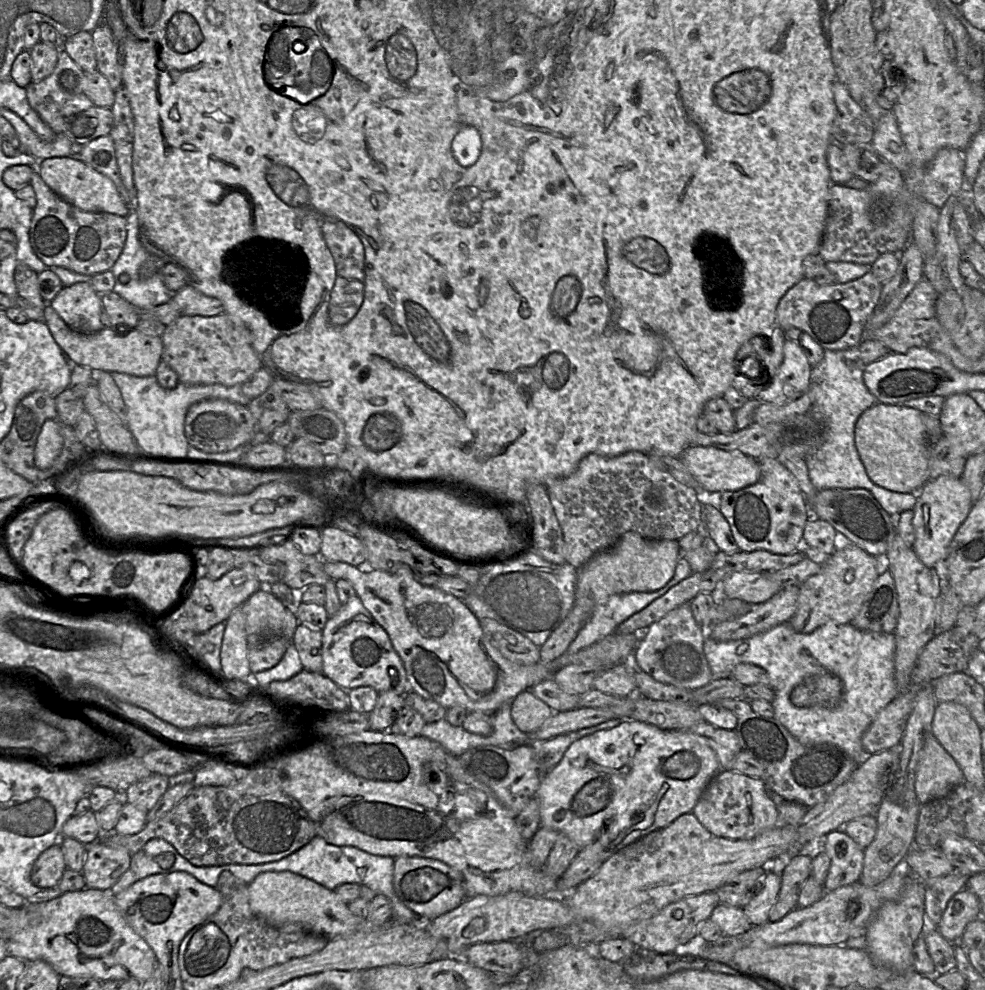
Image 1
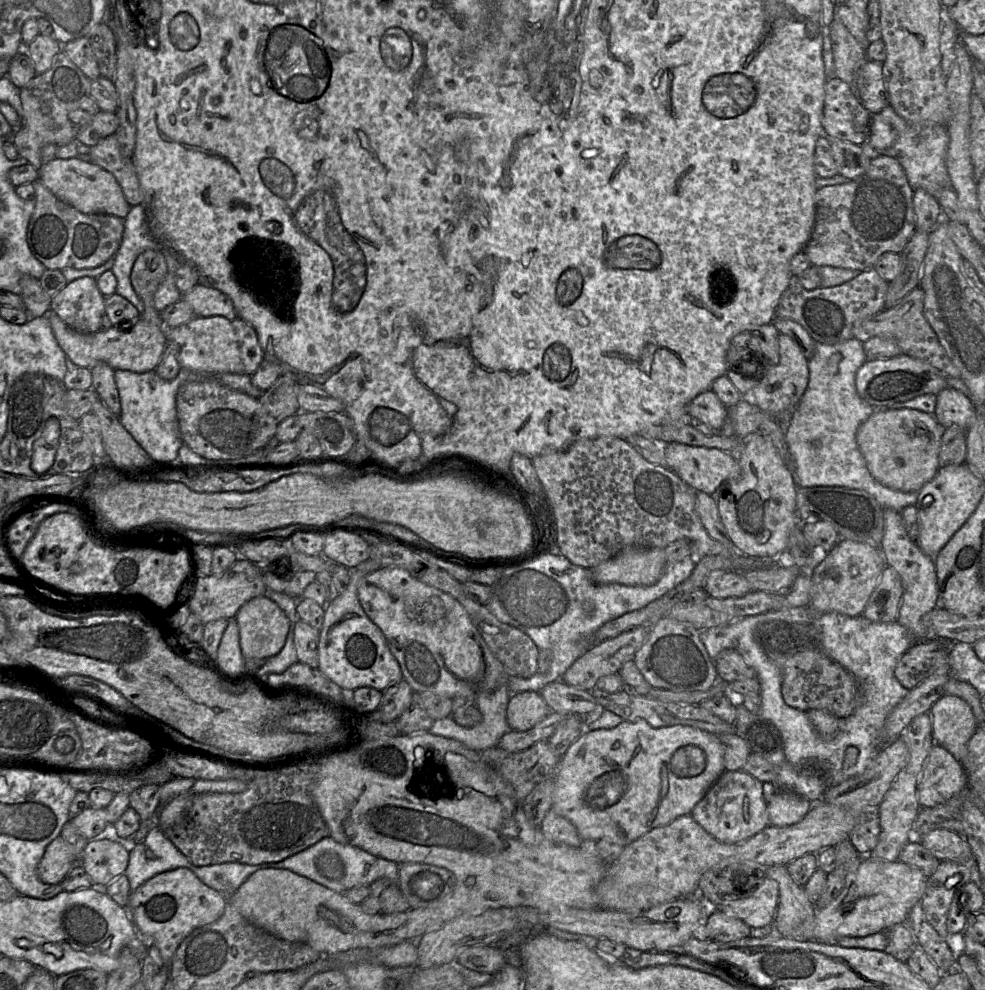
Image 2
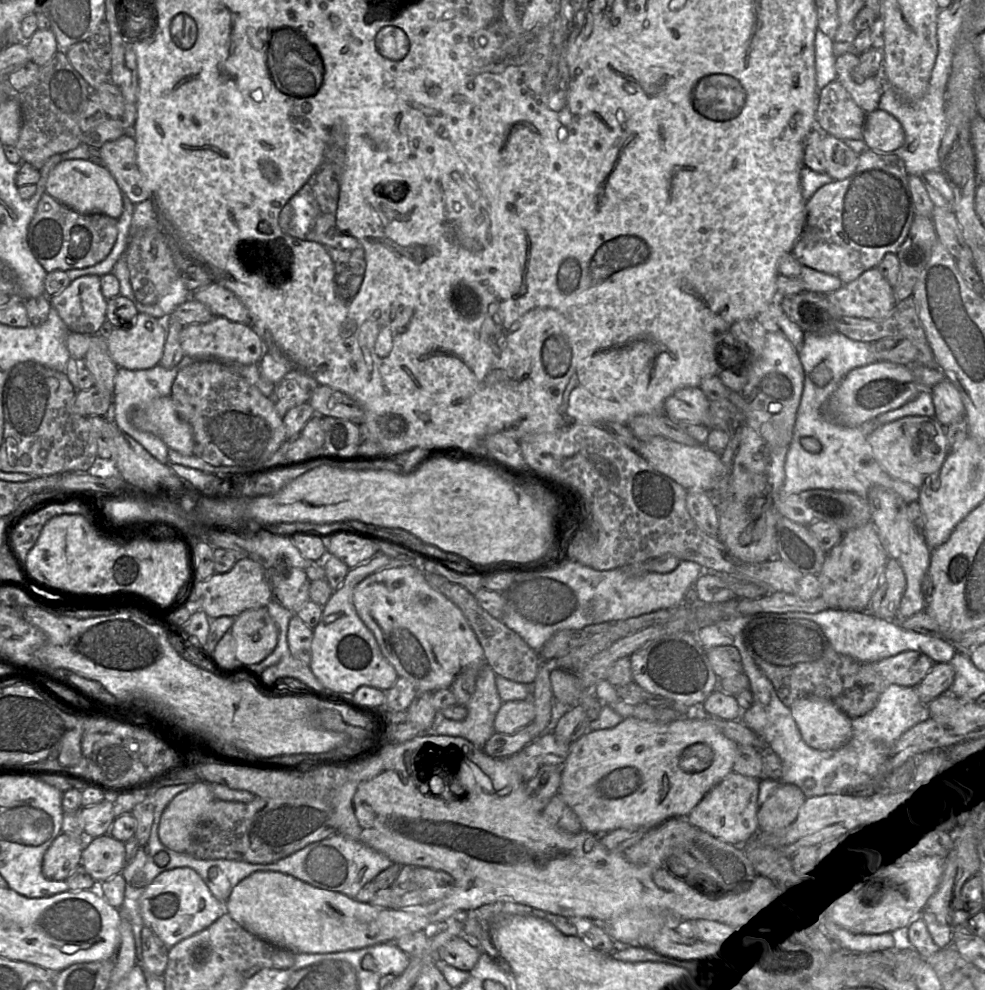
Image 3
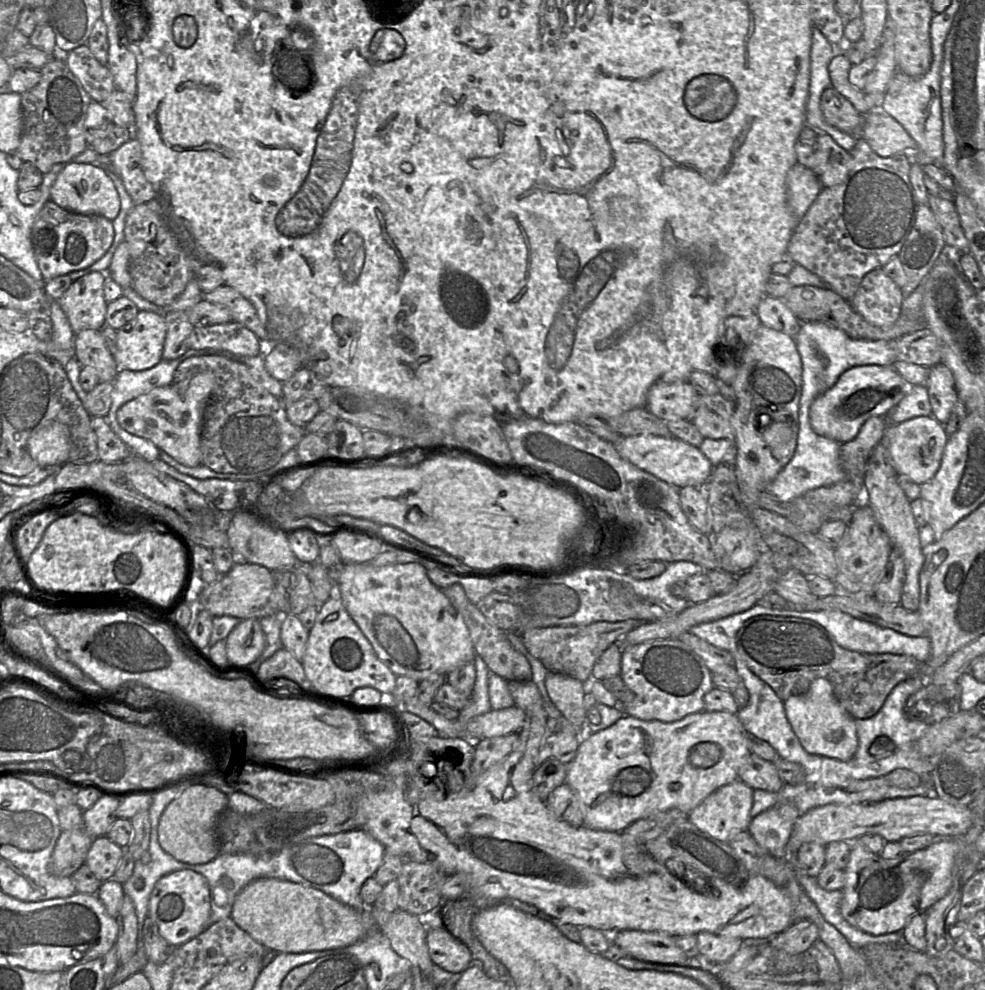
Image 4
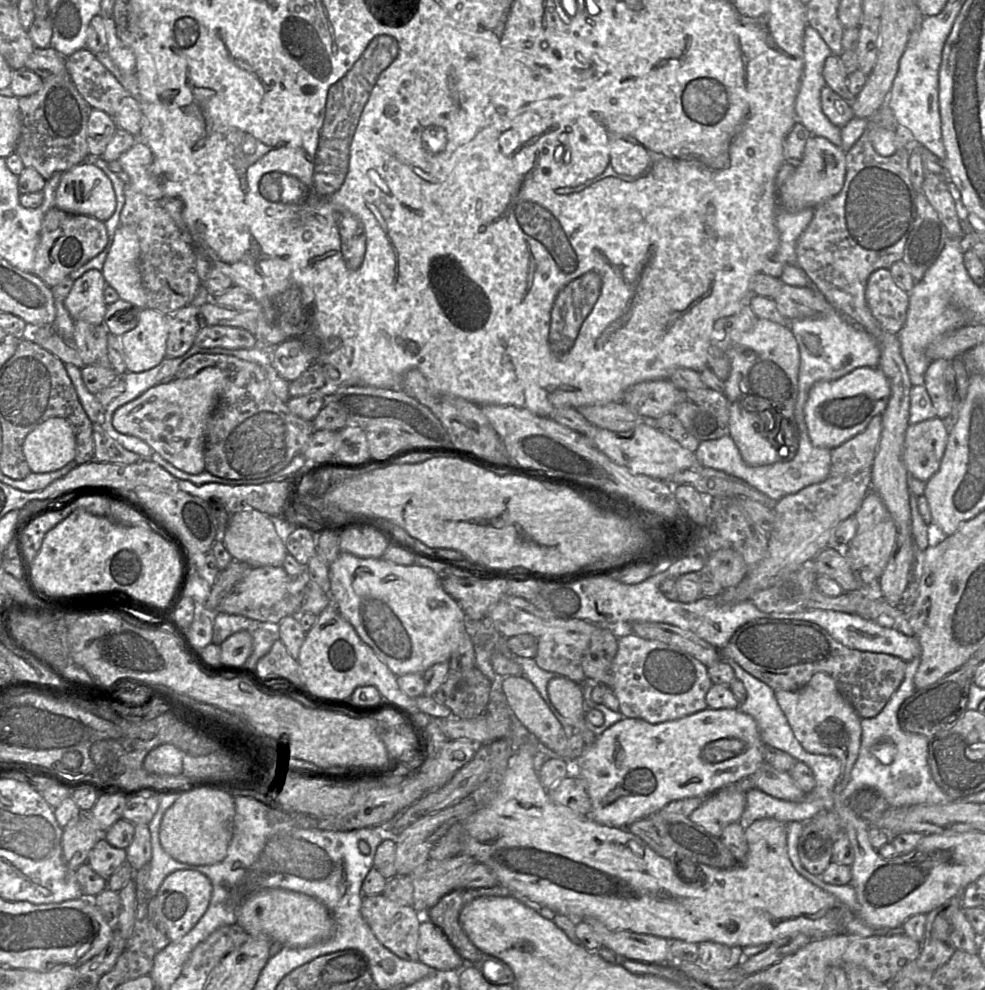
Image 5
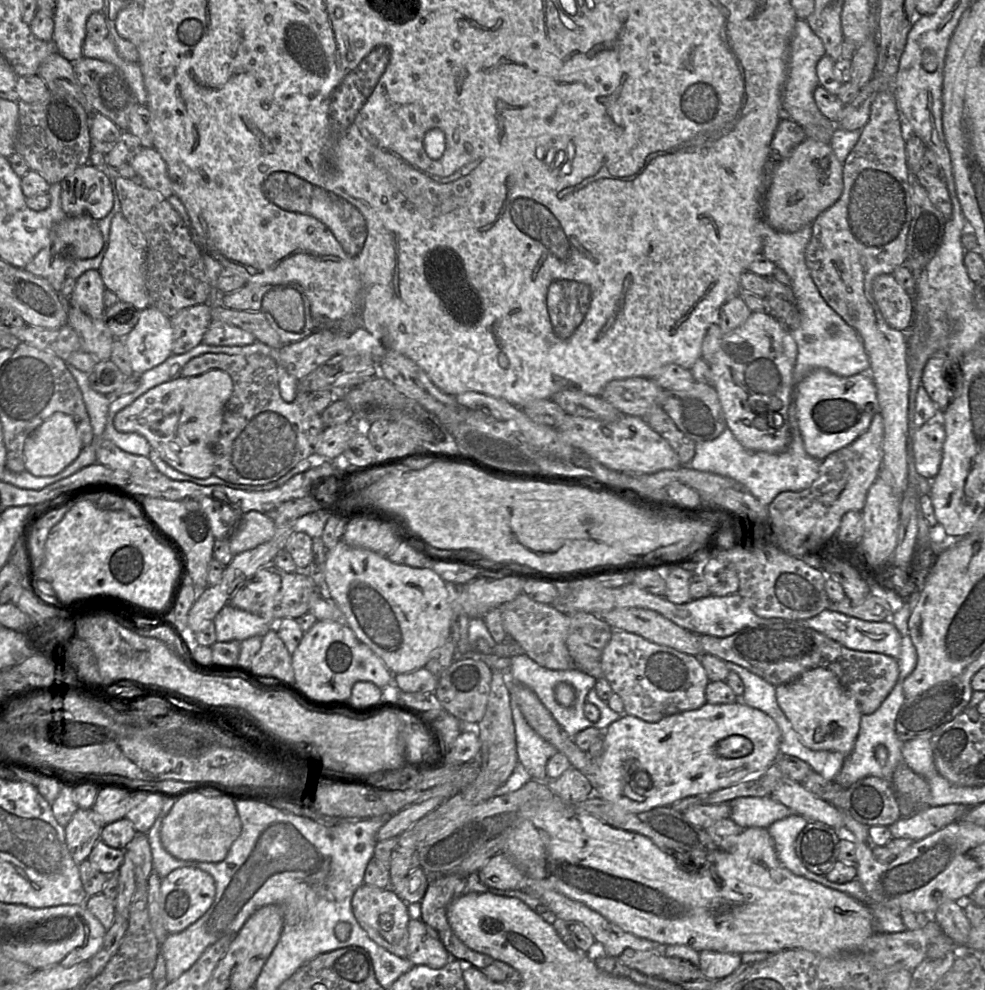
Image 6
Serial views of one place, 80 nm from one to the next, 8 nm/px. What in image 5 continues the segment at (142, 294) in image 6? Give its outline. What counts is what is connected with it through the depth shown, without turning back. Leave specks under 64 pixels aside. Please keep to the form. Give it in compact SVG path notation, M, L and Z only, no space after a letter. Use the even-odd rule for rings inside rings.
M120 225L101 272L106 284L117 291L120 299L143 309L147 307L147 297L139 270L139 256L138 237Z

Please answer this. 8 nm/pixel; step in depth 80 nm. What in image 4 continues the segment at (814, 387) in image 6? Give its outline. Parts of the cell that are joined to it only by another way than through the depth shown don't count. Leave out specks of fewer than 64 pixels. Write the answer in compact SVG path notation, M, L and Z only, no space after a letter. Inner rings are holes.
M894 364L892 365L886 365L886 366L879 366L879 365L864 365L864 366L856 366L853 367L849 370L847 370L846 372L844 372L838 379L838 381L836 382L836 384L834 386L832 386L830 389L828 389L827 391L825 391L823 394L821 394L820 396L818 396L813 403L810 406L810 410L809 410L809 421L810 421L810 425L813 429L813 431L821 436L825 436L828 437L830 439L833 439L839 443L844 443L847 441L852 440L853 438L855 438L855 436L859 433L861 427L863 426L863 424L871 417L874 416L881 416L881 417L885 417L887 414L889 414L894 407L908 394L908 389L910 387L910 384L908 383L900 374L899 372L895 369Z

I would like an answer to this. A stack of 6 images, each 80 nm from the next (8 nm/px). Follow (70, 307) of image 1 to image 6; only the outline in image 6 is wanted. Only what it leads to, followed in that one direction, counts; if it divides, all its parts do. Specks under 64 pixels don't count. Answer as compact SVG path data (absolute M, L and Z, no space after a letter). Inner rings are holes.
M96 269L87 270L76 279L75 288L69 297L70 305L78 307L92 318L102 319L106 310L105 289L100 272Z

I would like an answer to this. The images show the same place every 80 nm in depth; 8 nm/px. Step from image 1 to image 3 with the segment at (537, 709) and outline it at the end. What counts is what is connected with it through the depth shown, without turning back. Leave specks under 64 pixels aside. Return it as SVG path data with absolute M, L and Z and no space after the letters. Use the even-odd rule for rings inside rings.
M531 697L513 700L501 705L494 720L496 733L514 733L534 721L535 706Z

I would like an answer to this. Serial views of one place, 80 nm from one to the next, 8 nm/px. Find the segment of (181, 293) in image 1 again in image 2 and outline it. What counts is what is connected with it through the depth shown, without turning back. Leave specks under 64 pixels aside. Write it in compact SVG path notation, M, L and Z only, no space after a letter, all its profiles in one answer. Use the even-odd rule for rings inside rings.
M198 283L191 290L183 293L181 299L192 307L195 316L223 316L229 320L237 318L231 299L207 284Z

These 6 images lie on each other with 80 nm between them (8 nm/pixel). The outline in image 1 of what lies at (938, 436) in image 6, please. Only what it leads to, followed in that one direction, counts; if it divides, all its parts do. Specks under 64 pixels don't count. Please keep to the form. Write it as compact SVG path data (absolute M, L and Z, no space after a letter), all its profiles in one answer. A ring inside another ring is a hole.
M876 402L856 422L855 443L870 479L894 492L915 493L928 481L932 445L922 422L923 412L902 405Z

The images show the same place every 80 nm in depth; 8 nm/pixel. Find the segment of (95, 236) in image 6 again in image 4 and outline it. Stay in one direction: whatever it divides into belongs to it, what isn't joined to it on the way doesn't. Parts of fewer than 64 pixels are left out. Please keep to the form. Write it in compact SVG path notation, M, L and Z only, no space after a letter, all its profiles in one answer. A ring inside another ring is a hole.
M50 199L37 215L30 239L38 267L47 282L57 276L85 269L99 260L113 242L114 228L112 221L101 215L74 213Z

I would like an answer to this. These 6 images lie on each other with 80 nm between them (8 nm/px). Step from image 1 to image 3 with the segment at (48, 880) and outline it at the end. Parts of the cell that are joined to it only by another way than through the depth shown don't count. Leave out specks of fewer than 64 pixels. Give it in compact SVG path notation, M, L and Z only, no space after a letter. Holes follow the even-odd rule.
M60 833L44 854L42 873L45 878L53 881L65 881L81 864L84 844L85 841L79 841Z

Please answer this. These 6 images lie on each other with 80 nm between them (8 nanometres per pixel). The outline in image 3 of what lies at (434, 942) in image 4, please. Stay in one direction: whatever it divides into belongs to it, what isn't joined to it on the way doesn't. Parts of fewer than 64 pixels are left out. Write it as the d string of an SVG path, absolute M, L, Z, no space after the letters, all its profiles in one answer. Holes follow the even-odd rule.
M454 936L438 950L440 963L446 963L459 970L470 971L480 958L480 951L460 936Z

